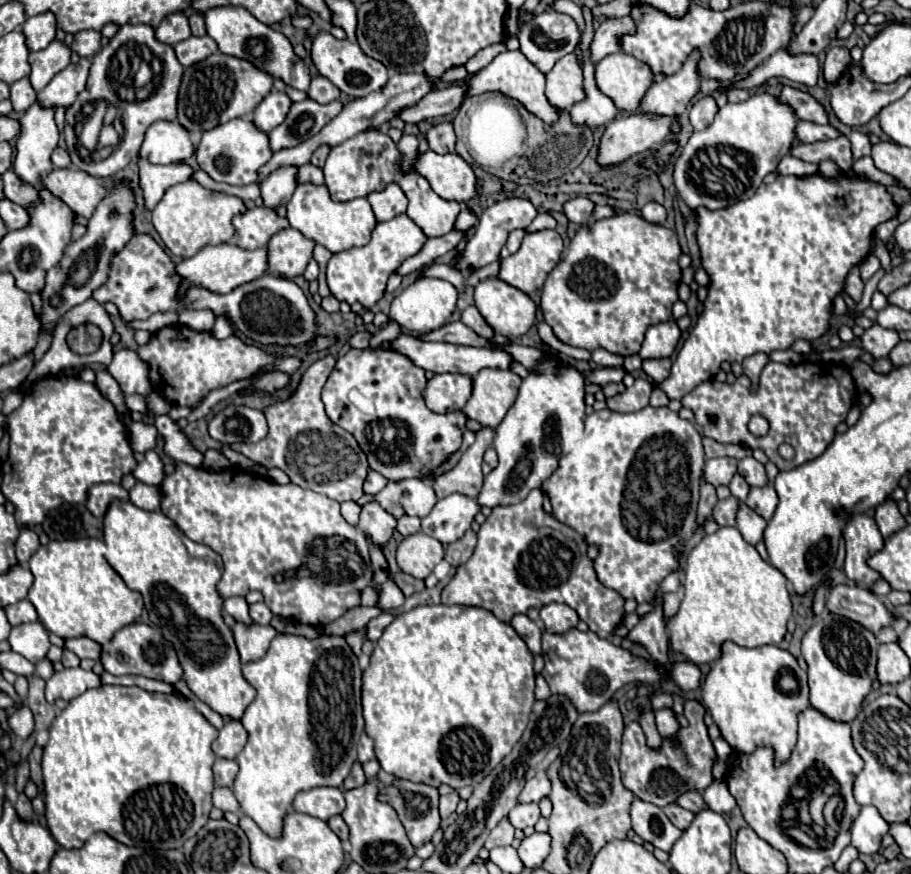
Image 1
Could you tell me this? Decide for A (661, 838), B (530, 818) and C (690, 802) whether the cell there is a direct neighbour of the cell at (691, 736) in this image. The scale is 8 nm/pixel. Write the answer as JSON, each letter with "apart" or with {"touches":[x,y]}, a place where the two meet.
{"A":{"touches":[649,802]},"B":"apart","C":{"touches":[687,791]}}

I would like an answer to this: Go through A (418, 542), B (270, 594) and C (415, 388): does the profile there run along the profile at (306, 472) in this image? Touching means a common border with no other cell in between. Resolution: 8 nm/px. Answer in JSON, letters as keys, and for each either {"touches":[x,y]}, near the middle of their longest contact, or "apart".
{"A":"apart","B":{"touches":[315,491]},"C":{"touches":[321,393]}}

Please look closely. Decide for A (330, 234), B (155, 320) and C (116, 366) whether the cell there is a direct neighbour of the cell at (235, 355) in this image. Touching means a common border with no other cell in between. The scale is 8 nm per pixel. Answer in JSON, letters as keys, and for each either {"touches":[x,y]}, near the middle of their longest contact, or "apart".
{"A":"apart","B":{"touches":[165,326]},"C":{"touches":[148,369]}}

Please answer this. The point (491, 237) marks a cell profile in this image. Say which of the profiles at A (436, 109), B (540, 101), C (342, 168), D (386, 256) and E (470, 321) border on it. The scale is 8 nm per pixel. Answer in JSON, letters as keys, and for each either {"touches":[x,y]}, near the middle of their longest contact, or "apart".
{"A":"apart","B":"apart","C":"apart","D":"apart","E":"apart"}

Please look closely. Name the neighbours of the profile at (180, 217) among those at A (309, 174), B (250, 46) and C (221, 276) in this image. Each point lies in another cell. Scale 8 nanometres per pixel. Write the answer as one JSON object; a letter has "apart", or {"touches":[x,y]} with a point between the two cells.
{"A":"apart","B":"apart","C":{"touches":[203,248]}}

